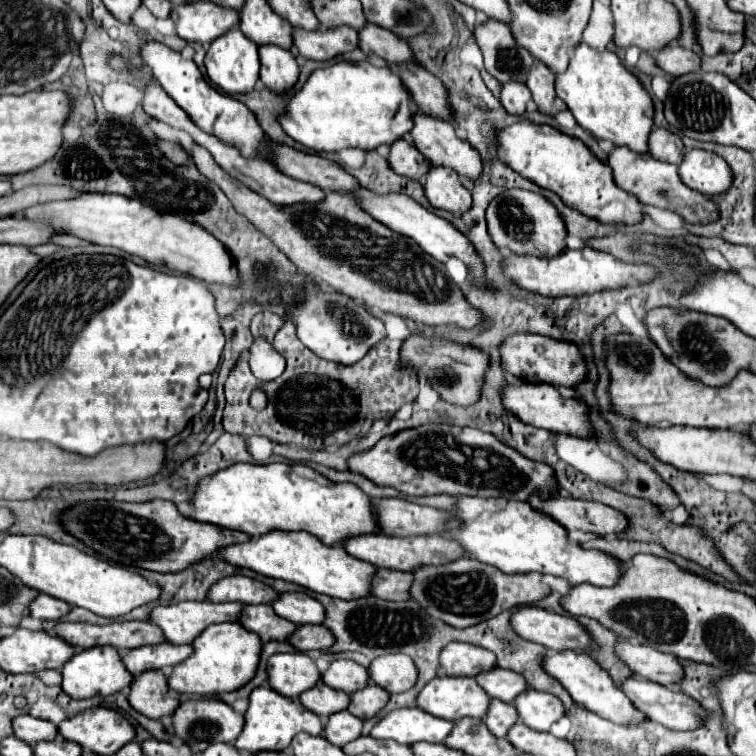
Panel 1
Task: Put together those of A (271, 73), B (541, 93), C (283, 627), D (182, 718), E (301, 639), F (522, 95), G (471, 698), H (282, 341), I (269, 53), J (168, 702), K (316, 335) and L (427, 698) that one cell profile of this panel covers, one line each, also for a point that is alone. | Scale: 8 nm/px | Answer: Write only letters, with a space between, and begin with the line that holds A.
A I
B
C
D
E
F
G L
H
J
K

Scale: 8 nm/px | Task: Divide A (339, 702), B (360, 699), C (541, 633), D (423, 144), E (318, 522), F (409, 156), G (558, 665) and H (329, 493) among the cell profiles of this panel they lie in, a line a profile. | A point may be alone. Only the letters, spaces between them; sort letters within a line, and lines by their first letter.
A
B
C
D
E H
F
G

